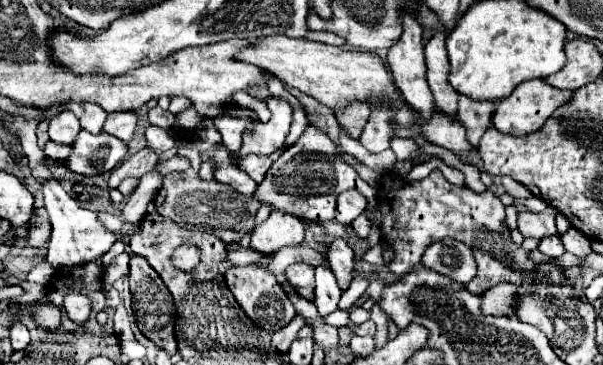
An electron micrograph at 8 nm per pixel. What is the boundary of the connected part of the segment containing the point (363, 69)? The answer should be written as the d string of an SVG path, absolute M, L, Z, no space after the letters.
M271 35L265 39L257 39L249 47L243 47L241 53L237 53L237 61L261 67L279 81L321 101L329 109L343 109L355 99L357 101L365 99L373 103L379 97L397 99L399 95L397 87L389 77L389 71L385 69L385 63L377 55L347 51L343 47L331 47L319 41L291 39L287 35Z

